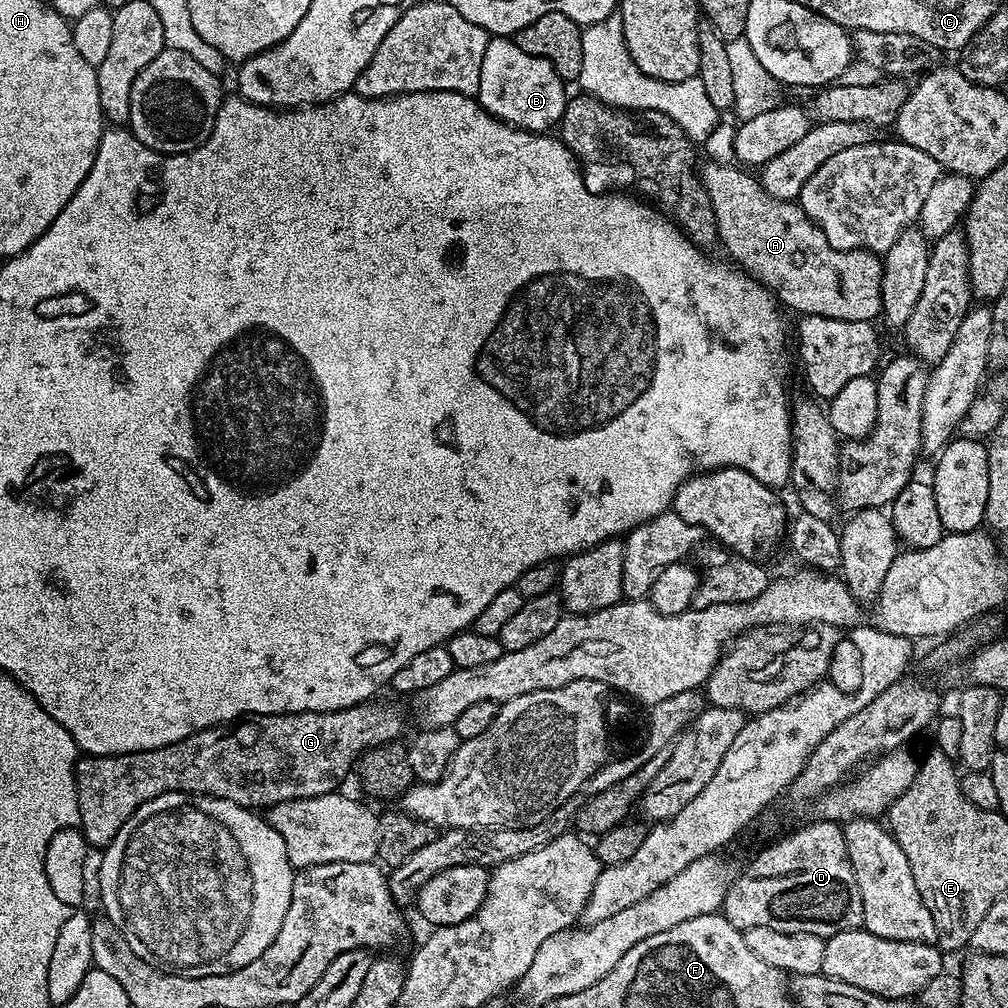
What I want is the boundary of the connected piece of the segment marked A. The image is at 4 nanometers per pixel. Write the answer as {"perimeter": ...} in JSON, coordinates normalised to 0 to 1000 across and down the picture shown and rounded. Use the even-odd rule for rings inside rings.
{"perimeter":[[[727,162],[700,163],[699,167],[697,164],[693,168],[692,174],[708,208],[713,241],[718,241],[719,248],[727,254],[725,257],[742,273],[750,275],[758,285],[763,286],[779,307],[787,306],[794,310],[795,314],[814,313],[839,319],[865,319],[874,313],[877,259],[870,251],[858,250],[856,246],[842,250],[825,246],[819,232],[815,232],[813,225],[794,207],[793,201],[762,193],[755,180],[749,174],[745,175],[745,170]]]}

